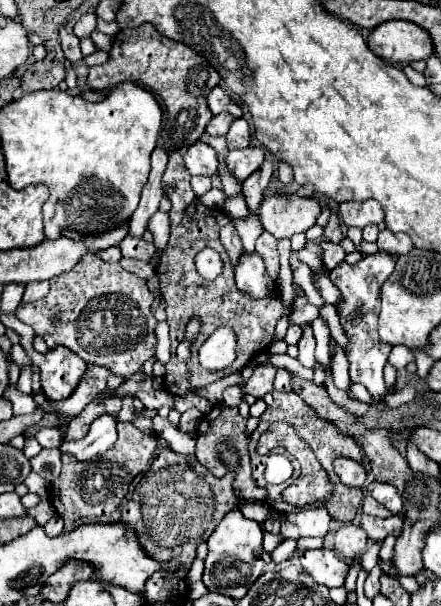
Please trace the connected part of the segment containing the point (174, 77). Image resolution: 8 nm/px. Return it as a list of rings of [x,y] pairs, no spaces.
[[[142,24],[136,28],[120,30],[114,36],[114,44],[108,52],[108,62],[92,66],[88,74],[88,86],[92,90],[112,90],[122,82],[134,82],[152,90],[164,102],[164,122],[158,146],[172,152],[184,152],[188,146],[196,144],[206,124],[212,118],[212,112],[206,104],[206,98],[214,86],[220,84],[220,74],[192,48],[182,42],[164,38],[152,24]]]

